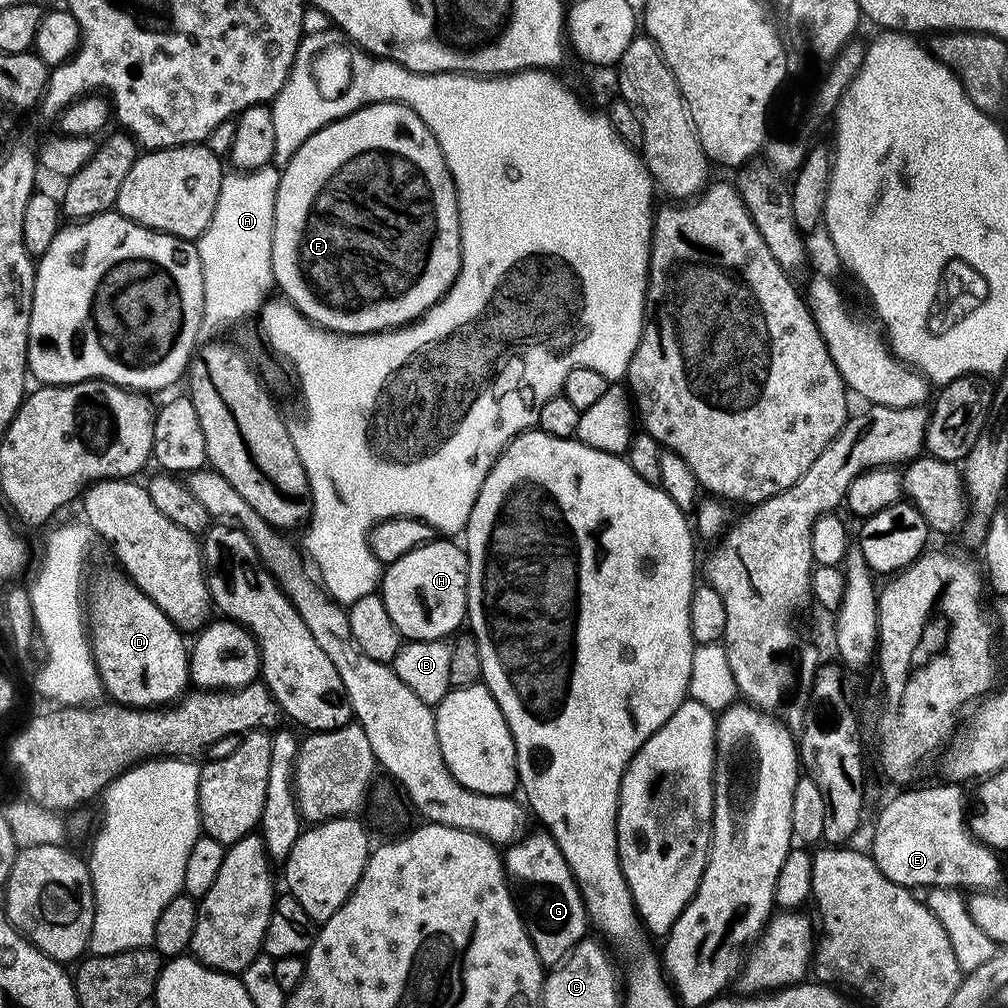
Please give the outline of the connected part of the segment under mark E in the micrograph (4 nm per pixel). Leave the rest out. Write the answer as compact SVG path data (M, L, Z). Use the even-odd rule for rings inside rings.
M941 783L933 788L900 790L881 810L870 847L878 870L903 888L999 889L999 855L972 835L966 812L964 816L964 788L959 783Z

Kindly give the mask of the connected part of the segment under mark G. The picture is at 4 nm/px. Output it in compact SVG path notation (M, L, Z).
M529 831L519 840L507 845L503 849L502 859L504 874L508 877L508 887L512 890L512 899L515 900L516 907L520 910L520 916L524 919L530 942L538 954L541 964L545 969L551 970L568 957L568 953L577 942L589 935L590 921L580 888L576 884L574 874L562 854L562 850L558 850L554 838L549 836L547 831L539 831Z

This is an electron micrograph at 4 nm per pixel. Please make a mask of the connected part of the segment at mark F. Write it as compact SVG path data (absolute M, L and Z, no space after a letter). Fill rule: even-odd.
M382 102L381 104L365 104L364 107L354 110L348 116L335 120L333 124L327 124L324 128L312 135L301 148L290 158L290 162L283 165L280 174L280 185L278 186L278 194L276 195L276 205L274 206L274 226L272 227L272 278L277 289L282 291L283 299L286 299L302 313L303 316L311 323L317 324L320 328L325 328L327 332L341 332L344 336L365 336L371 332L387 332L393 328L407 326L414 320L419 320L424 313L431 310L437 302L439 302L447 292L452 289L452 283L456 280L456 275L460 269L460 219L458 218L458 202L456 201L456 187L452 181L450 170L446 166L446 158L442 154L442 150L438 146L438 142L434 138L434 134L426 126L426 122L422 122L422 118L418 118L418 114L414 114L414 110L410 110L404 104L396 102Z

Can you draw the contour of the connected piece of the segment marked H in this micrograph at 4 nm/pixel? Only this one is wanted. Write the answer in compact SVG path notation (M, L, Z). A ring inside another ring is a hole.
M433 538L410 550L410 554L402 554L398 562L383 569L378 592L405 641L442 640L451 637L465 623L468 611L468 554L461 545L459 548L448 540L451 539Z

